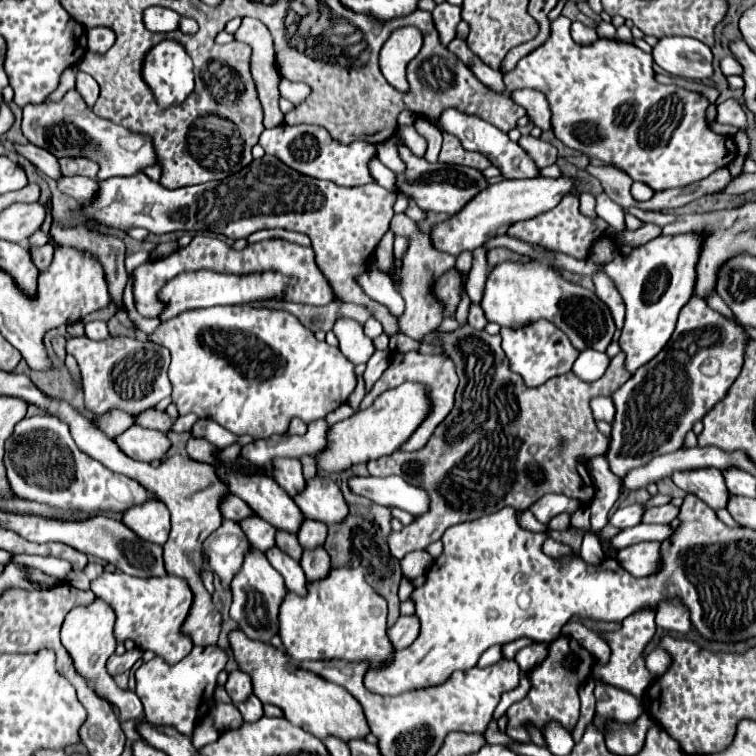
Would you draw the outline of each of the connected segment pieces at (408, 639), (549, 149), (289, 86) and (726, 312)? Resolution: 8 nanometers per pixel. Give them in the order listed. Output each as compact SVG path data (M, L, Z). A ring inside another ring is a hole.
M413 615L411 617L399 617L397 623L387 629L389 641L391 641L393 649L397 649L397 651L409 647L417 639L417 633L419 633L419 621Z
M523 135L519 139L519 145L533 157L533 161L543 169L557 161L557 149L551 143L545 143L541 139L535 139L533 135Z
M281 79L279 81L279 93L281 93L281 97L285 97L291 103L297 105L297 103L301 103L309 95L309 87L305 83L291 83L291 81Z
M712 292L710 294L710 296L707 299L707 303L712 309L718 311L723 316L725 316L729 319L735 319L732 311L729 309L729 307L723 301L723 299L721 299L721 297L719 297L719 295L717 295L716 292Z

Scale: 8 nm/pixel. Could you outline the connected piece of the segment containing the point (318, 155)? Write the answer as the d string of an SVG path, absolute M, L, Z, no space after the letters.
M279 125L275 129L265 129L261 133L259 145L265 149L265 153L277 157L287 167L315 177L315 179L327 179L343 187L355 187L373 183L373 177L369 177L369 157L373 157L375 145L367 141L357 141L351 145L343 145L335 141L327 129L321 129L319 125Z

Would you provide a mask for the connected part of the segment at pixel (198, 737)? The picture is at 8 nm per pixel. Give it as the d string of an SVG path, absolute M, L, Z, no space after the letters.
M207 715L207 717L199 723L199 727L193 731L193 745L195 745L197 749L201 749L201 747L217 741L217 737L219 737L219 733L213 729L211 715Z

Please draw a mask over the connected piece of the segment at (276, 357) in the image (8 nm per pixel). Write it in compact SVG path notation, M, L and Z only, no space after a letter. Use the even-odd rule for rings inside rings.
M241 305L185 311L161 323L151 335L147 335L147 339L167 347L171 353L171 399L179 415L195 413L201 419L209 417L235 435L253 435L261 439L275 433L287 433L293 417L299 417L305 423L325 419L327 413L347 403L357 385L355 369L339 347L317 341L313 331L303 327L295 315L279 309Z

